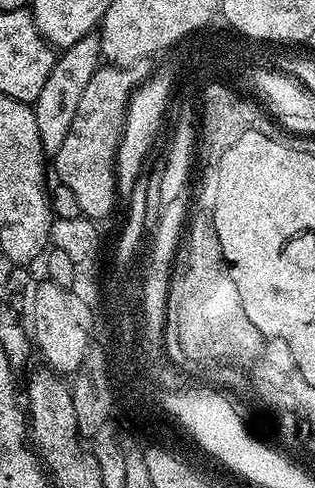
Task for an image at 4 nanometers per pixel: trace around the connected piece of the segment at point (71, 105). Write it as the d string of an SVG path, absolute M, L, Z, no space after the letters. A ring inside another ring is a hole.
M96 33L83 36L83 40L75 40L75 44L57 54L57 63L51 68L51 76L47 76L47 84L43 84L36 102L32 103L39 140L46 155L56 156L59 152L67 132L71 132L71 123L75 121L79 100L83 100L83 91L87 84L91 84L91 76L95 76L102 62L101 40Z

